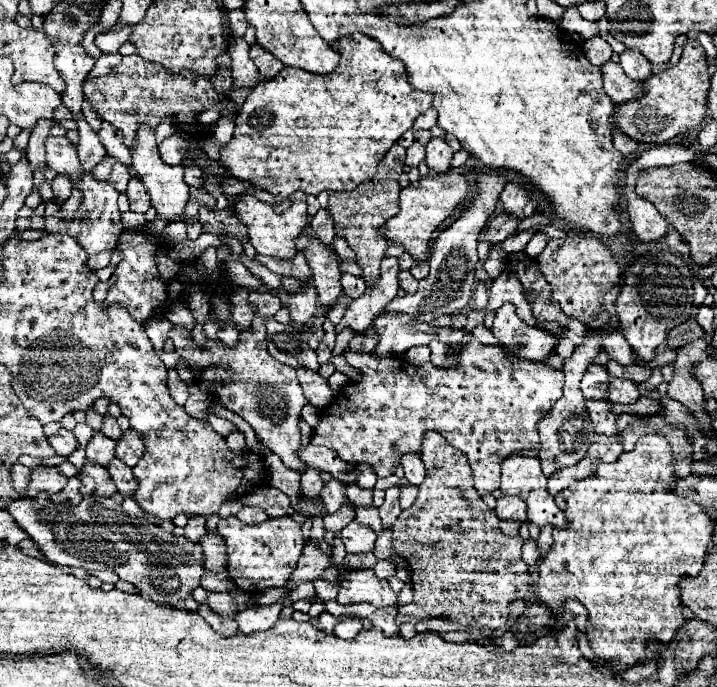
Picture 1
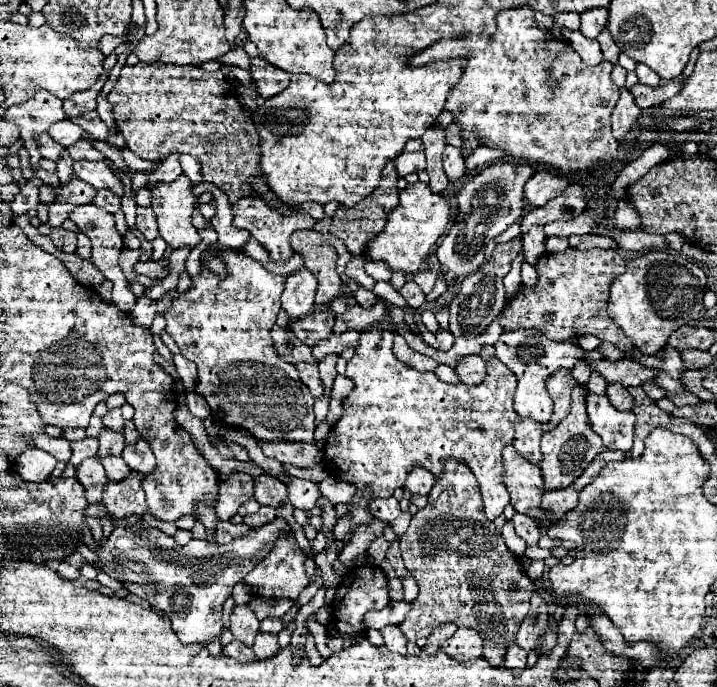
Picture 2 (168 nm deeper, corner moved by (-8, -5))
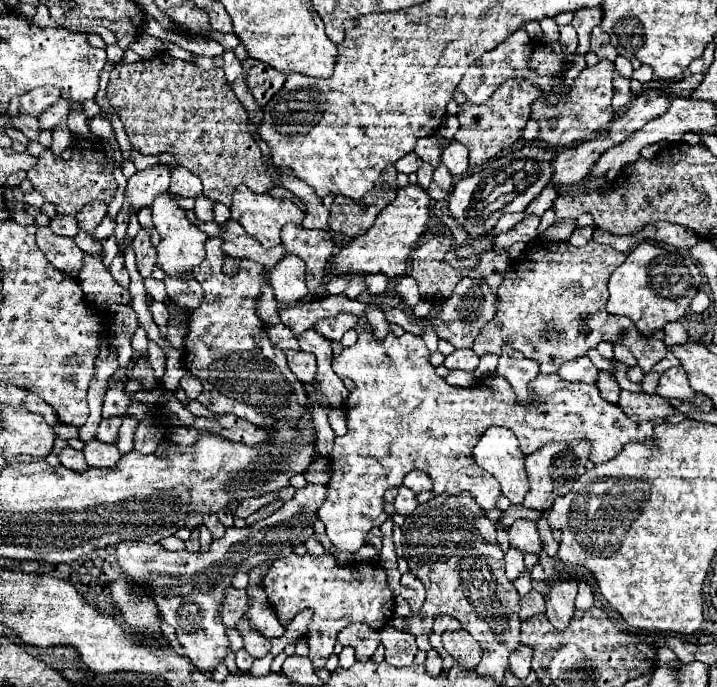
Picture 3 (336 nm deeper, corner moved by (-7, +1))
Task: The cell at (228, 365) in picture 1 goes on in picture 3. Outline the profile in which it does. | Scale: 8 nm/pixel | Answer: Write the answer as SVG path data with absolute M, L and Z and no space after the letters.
M209 237L205 241L207 255L203 263L195 267L195 275L193 275L201 283L205 291L205 299L197 309L187 311L185 315L187 333L189 333L185 337L185 365L203 385L199 403L205 405L215 415L233 413L255 423L257 427L265 427L267 423L271 423L271 419L287 419L287 415L303 415L303 399L307 399L305 387L303 383L299 383L299 379L295 379L295 375L287 367L285 353L271 345L271 341L267 339L265 325L257 317L257 297L263 281L269 279L267 275L269 269L265 269L255 261L241 259L239 275L235 277L223 275L223 259L227 255L221 251L221 243L223 243L221 237Z

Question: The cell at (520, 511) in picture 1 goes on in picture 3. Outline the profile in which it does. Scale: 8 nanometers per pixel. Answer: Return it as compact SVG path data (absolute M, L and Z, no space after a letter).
M515 521L509 529L509 543L511 547L523 551L523 553L541 553L541 539L537 533L537 527L533 521Z

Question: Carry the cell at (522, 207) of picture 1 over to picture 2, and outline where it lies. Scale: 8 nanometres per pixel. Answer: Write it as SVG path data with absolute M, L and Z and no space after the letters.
M538 171L524 185L524 201L532 207L544 207L550 199L564 193L568 187L568 179L556 173Z

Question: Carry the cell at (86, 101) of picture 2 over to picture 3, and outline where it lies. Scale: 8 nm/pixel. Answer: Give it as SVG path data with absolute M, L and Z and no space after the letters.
M59 99L53 107L43 111L43 115L39 115L41 129L51 129L51 127L63 123L67 119L67 115L69 115L69 109L71 109L71 103L67 99Z

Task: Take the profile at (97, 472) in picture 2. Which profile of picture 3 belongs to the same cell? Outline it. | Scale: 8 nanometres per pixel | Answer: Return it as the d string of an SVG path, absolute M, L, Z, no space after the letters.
M65 447L59 455L59 461L61 465L65 465L67 469L75 469L75 471L85 471L87 469L87 463L83 459L83 451L75 451L71 447Z

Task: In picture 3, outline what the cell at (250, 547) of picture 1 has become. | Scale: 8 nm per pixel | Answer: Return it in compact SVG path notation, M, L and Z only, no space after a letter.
M291 553L289 557L283 557L279 561L275 561L269 569L269 573L263 579L269 603L273 605L279 621L283 627L287 627L295 615L299 615L303 609L311 609L313 617L309 627L307 627L307 639L309 647L309 659L315 661L313 667L315 669L323 669L329 655L333 653L335 643L337 643L337 633L351 625L351 623L367 623L371 629L383 629L389 619L393 617L393 593L387 585L387 575L385 569L379 563L353 563L353 567L349 565L339 565L335 561L333 555L323 553L319 557L313 557L309 553L305 555L295 555Z

